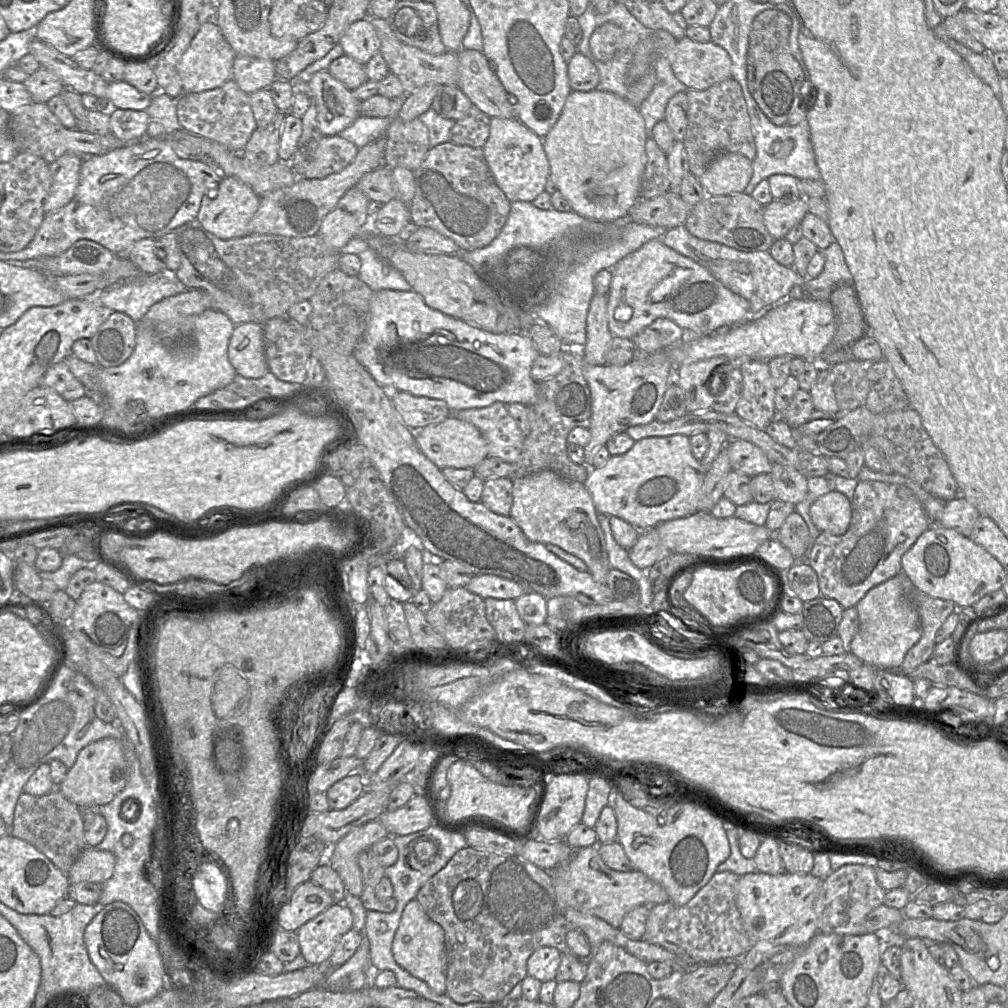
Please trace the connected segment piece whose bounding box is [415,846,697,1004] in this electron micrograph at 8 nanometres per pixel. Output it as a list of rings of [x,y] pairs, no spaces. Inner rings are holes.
[[[465,847],[454,854],[446,866],[431,877],[418,891],[415,898],[420,903],[428,917],[438,923],[445,933],[445,952],[447,957],[447,976],[446,976],[446,994],[458,1004],[468,1004],[472,1002],[483,1003],[504,1003],[505,998],[511,992],[511,990],[520,982],[522,982],[527,976],[527,961],[535,950],[541,947],[554,947],[560,951],[562,955],[577,957],[577,961],[586,964],[590,963],[593,957],[597,954],[600,945],[605,942],[611,942],[612,944],[623,948],[631,955],[642,960],[645,963],[651,962],[668,962],[673,964],[676,968],[687,971],[697,966],[696,964],[685,964],[675,954],[666,950],[665,948],[656,944],[649,943],[643,939],[632,940],[628,938],[620,929],[612,927],[607,922],[601,920],[596,916],[582,913],[576,909],[569,907],[561,907],[558,903],[552,878],[550,872],[543,870],[529,861],[519,857],[518,855],[498,855],[492,852],[488,852],[483,849],[476,849],[472,847]],[[571,931],[577,931],[586,938],[589,942],[589,953],[585,956],[577,956],[566,942],[566,936]]]

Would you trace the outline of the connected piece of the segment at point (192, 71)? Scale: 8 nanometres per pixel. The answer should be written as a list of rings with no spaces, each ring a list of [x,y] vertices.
[[[213,22],[204,23],[192,38],[178,64],[183,92],[198,93],[212,90],[224,84],[231,78],[235,56],[218,25]]]

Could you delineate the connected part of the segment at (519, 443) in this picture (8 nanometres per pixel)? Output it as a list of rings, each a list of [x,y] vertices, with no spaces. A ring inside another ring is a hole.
[[[497,401],[488,407],[452,412],[476,426],[487,442],[488,456],[512,464],[519,460],[525,436],[510,415],[507,404]]]

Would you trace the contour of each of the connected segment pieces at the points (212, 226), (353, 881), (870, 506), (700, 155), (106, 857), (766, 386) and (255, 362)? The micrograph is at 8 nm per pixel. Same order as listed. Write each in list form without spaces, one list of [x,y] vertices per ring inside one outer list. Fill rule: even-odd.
[[[224,177],[219,185],[206,191],[196,219],[216,237],[228,240],[249,234],[249,223],[259,208],[260,196],[233,177]]]
[[[378,819],[372,820],[353,828],[330,848],[326,861],[341,877],[347,893],[360,898],[362,875],[358,856],[388,835]]]
[[[859,481],[851,500],[851,509],[851,521],[846,533],[832,535],[821,532],[808,558],[808,564],[817,574],[821,595],[836,600],[844,609],[855,607],[871,588],[900,574],[902,556],[933,525],[914,492],[900,484]]]
[[[731,77],[706,90],[688,89],[686,92],[688,125],[683,144],[688,155],[689,171],[697,178],[701,177],[710,163],[725,152],[739,153],[753,161],[756,146],[740,84]]]
[[[86,847],[66,874],[70,883],[93,882],[103,884],[114,871],[115,856],[106,850]]]
[[[742,360],[738,362],[743,376],[743,391],[735,413],[760,430],[775,420],[776,388],[768,361]]]
[[[257,322],[235,325],[228,344],[228,359],[243,377],[261,378],[267,374],[263,325]]]

